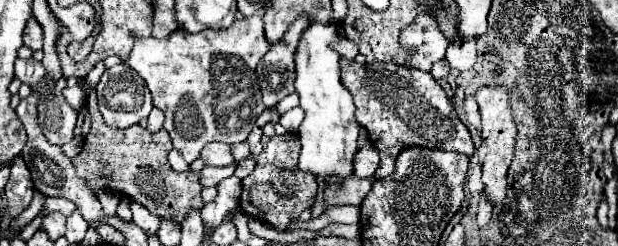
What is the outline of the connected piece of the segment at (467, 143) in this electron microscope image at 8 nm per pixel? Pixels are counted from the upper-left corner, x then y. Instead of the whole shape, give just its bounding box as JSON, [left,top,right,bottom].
[341,59,475,179]

